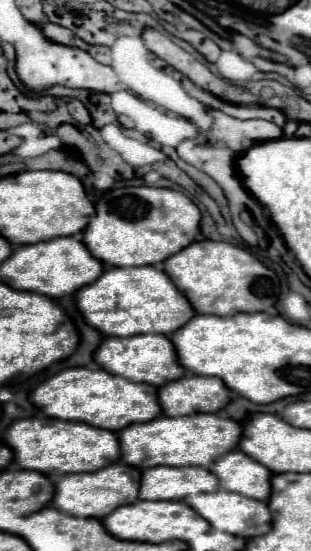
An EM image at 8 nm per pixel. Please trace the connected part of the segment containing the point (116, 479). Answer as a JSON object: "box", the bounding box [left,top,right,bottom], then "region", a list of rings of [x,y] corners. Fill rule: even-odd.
{"box":[52,462,140,520],"region":[[[116,462],[116,464],[110,464],[110,466],[90,472],[90,474],[64,474],[54,484],[52,504],[54,504],[54,508],[58,508],[70,516],[102,520],[102,518],[106,518],[106,514],[110,514],[118,506],[136,502],[138,488],[140,488],[140,472],[128,464]]]}

